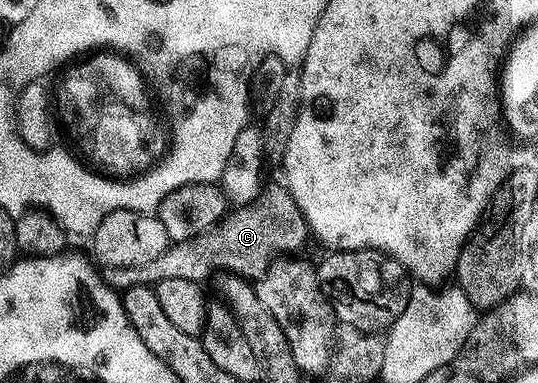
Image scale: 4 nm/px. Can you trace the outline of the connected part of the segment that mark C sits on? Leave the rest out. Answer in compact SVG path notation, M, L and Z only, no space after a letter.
M282 183L267 184L252 203L231 208L212 227L208 227L208 231L200 231L200 235L192 235L192 239L167 245L163 253L152 259L152 263L144 263L141 267L105 267L101 275L106 286L115 291L125 291L137 285L153 287L164 279L192 279L202 283L209 273L212 275L217 271L257 279L279 255L298 251L306 237L308 241L306 220L289 189Z

